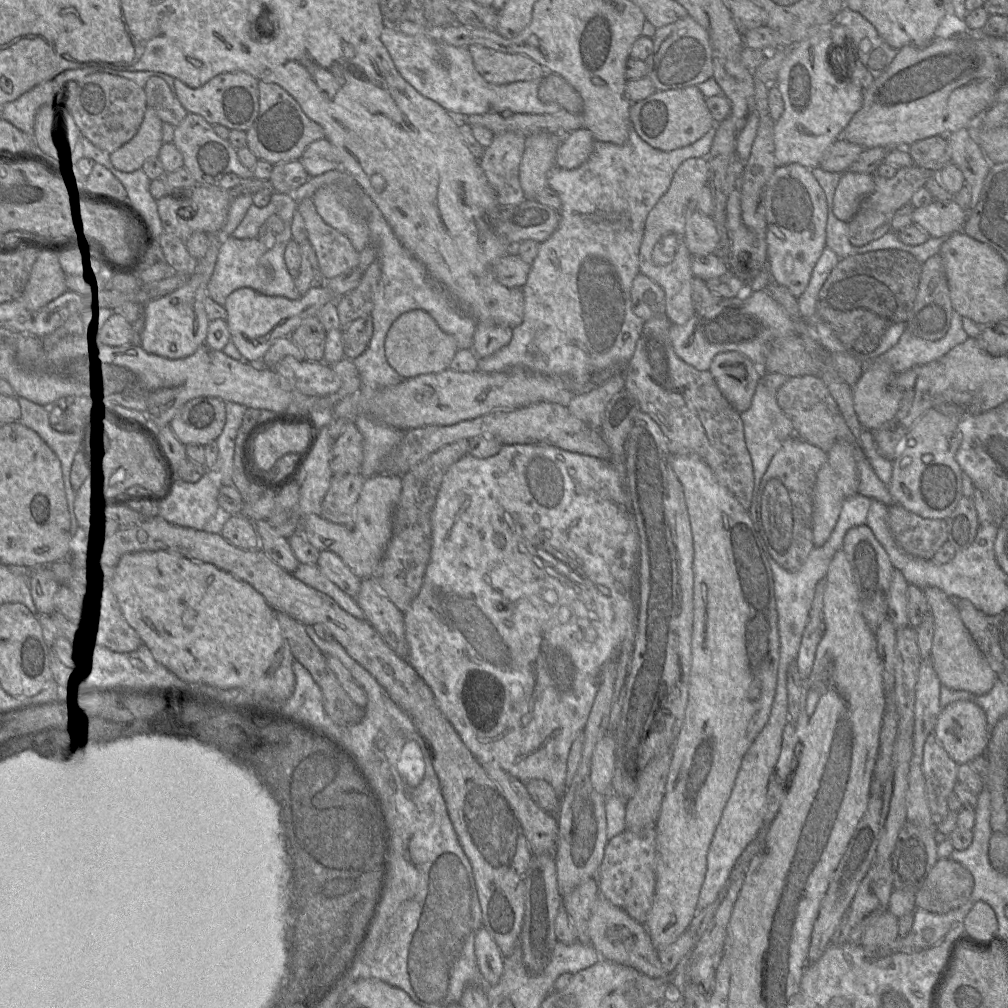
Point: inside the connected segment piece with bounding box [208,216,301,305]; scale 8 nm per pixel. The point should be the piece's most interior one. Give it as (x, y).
(253, 263)

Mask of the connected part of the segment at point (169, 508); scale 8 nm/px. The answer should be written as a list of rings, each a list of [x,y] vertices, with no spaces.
[[[208,470],[207,473],[195,483],[178,479],[170,496],[160,504],[159,516],[171,524],[204,530],[206,524],[214,518],[222,507],[218,504],[218,494],[222,487],[220,474],[216,470]]]

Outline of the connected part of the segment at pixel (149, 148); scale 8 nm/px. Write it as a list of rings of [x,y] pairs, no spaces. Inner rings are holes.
[[[148,107],[136,136],[114,155],[118,168],[126,173],[145,171],[147,164],[159,156],[163,142],[163,121]]]

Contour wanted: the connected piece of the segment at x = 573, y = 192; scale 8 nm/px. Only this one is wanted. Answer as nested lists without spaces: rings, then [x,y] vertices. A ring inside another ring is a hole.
[[[630,122],[629,137],[623,145],[595,141],[589,158],[579,167],[566,170],[554,166],[551,169],[548,174],[547,187],[555,191],[561,200],[559,225],[546,241],[540,243],[538,254],[531,263],[526,283],[521,289],[524,296],[524,316],[522,323],[512,328],[511,340],[506,346],[488,357],[478,358],[478,372],[501,372],[514,368],[525,368],[535,373],[567,378],[576,387],[584,387],[589,377],[598,370],[609,367],[627,367],[635,351],[636,343],[641,335],[644,324],[644,321],[636,316],[632,310],[631,288],[634,278],[639,273],[639,248],[643,238],[647,215],[658,200],[666,193],[676,170],[685,160],[706,158],[711,149],[715,132],[716,128],[713,127],[701,139],[691,145],[672,151],[662,151],[651,147],[643,141],[632,128]]]

